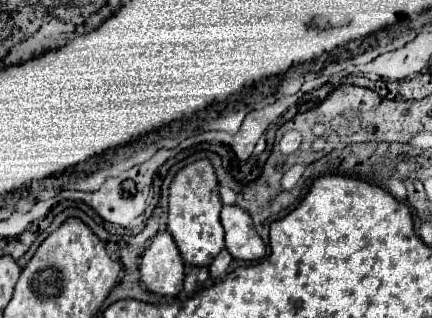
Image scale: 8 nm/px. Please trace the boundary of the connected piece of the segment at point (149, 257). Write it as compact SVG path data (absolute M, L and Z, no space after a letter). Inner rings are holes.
M165 230L153 236L145 248L139 264L141 282L149 292L159 296L175 296L183 288L185 264L173 242L173 236Z

